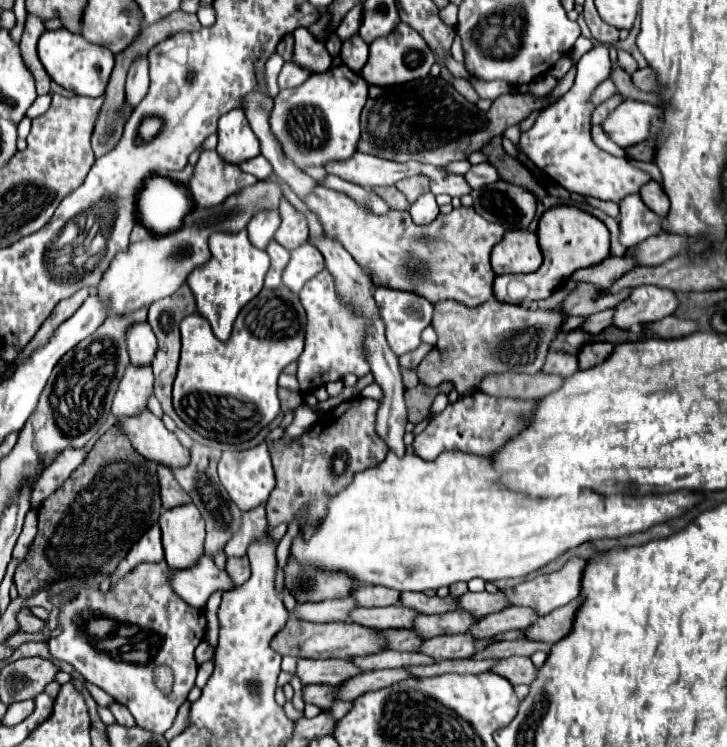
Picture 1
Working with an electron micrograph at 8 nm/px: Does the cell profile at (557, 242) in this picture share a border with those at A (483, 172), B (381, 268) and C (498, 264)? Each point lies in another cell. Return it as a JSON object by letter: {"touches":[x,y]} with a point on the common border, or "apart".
{"A":"apart","B":{"touches":[492,287]},"C":{"touches":[533,271]}}

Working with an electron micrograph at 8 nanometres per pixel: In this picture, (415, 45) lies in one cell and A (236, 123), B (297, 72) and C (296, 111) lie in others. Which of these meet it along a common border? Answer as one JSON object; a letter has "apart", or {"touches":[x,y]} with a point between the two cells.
{"A":"apart","B":"apart","C":{"touches":[364,79]}}

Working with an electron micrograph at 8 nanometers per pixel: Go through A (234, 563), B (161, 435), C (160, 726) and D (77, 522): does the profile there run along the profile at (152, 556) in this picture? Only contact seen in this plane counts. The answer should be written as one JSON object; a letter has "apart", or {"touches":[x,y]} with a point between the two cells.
{"A":"apart","B":"apart","C":{"touches":[134,568]},"D":{"touches":[132,546]}}

